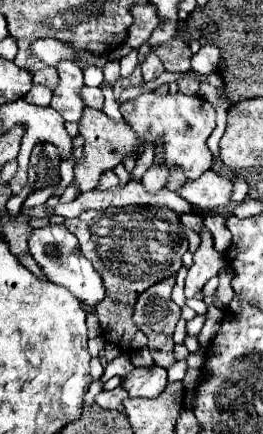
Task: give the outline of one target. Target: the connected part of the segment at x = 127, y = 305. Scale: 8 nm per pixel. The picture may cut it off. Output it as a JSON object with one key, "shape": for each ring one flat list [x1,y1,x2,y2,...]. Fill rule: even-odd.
{"shape":[[126,206,108,210,86,210,78,218,64,220,66,228,78,238,82,254,100,274,106,298,94,310,100,320,104,338,118,346,122,354,136,354,146,348,146,336,132,322,136,298,152,284,176,274,182,266,182,254,188,250,188,240,178,226,180,218,168,208]]}

